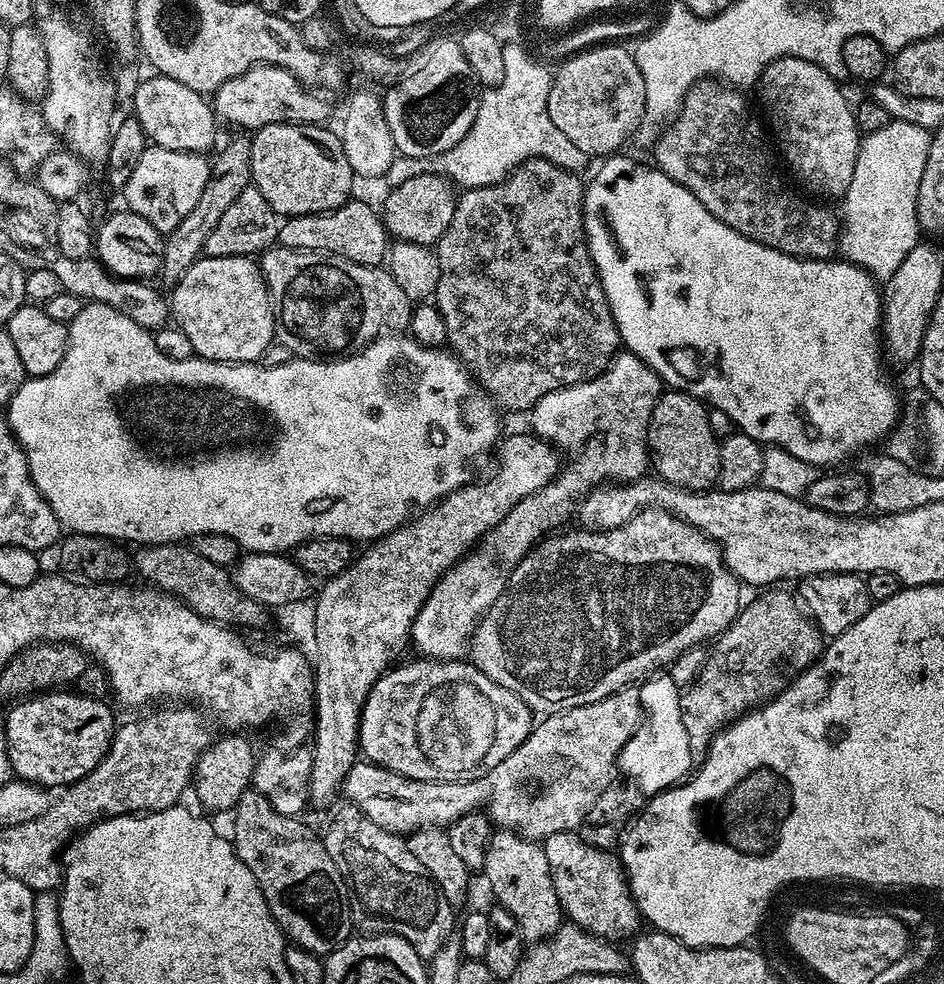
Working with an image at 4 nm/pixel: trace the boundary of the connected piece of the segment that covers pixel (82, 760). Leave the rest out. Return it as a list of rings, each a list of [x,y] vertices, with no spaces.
[[[49,690],[13,703],[9,707],[13,708],[8,712],[8,721],[3,721],[2,724],[6,730],[13,773],[19,779],[26,780],[30,784],[38,784],[45,790],[63,789],[90,774],[90,770],[98,766],[98,762],[107,754],[112,744],[114,731],[112,712],[103,704],[104,702],[95,696],[82,696],[75,690]]]

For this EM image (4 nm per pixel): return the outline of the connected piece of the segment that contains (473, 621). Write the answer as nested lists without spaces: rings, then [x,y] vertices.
[[[624,350],[613,356],[612,363],[601,376],[584,380],[580,384],[572,384],[568,388],[554,390],[530,409],[531,431],[557,449],[565,448],[572,455],[572,465],[569,468],[567,465],[545,488],[540,488],[534,494],[522,498],[522,502],[518,502],[518,506],[514,506],[510,514],[502,518],[500,525],[484,537],[475,551],[465,555],[463,560],[459,560],[453,568],[449,568],[441,576],[440,581],[432,588],[432,593],[429,594],[422,610],[416,615],[416,621],[412,624],[410,644],[413,649],[416,647],[420,651],[417,653],[421,657],[434,660],[458,660],[469,651],[472,634],[481,616],[496,603],[496,599],[502,595],[506,587],[506,572],[500,569],[500,564],[496,560],[501,560],[504,564],[509,563],[508,565],[523,560],[537,542],[556,530],[551,528],[558,527],[571,512],[573,515],[578,502],[583,501],[589,492],[609,482],[631,482],[641,479],[649,471],[648,427],[651,425],[651,414],[654,413],[655,404],[659,402],[661,393],[662,381],[658,373],[650,366],[646,366],[642,358]]]

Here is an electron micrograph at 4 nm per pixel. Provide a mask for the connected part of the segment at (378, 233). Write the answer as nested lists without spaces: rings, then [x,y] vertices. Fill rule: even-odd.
[[[354,199],[332,212],[319,212],[305,216],[290,216],[281,223],[279,247],[299,252],[328,252],[355,264],[375,268],[385,263],[389,255],[390,237],[384,228],[379,211]]]

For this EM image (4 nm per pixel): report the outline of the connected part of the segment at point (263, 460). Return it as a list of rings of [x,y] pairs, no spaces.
[[[95,302],[85,303],[81,307],[80,313],[68,325],[68,349],[60,365],[50,374],[25,379],[24,385],[17,390],[12,401],[7,404],[6,415],[8,424],[12,428],[12,435],[16,437],[20,447],[24,449],[24,453],[28,459],[28,469],[32,475],[33,482],[36,483],[36,489],[42,493],[44,501],[50,506],[50,510],[54,510],[54,514],[60,519],[61,525],[65,529],[71,530],[73,533],[85,532],[88,536],[111,538],[116,542],[133,540],[136,546],[174,544],[177,542],[188,542],[202,535],[224,534],[236,540],[241,549],[247,550],[249,553],[279,552],[284,554],[289,550],[295,549],[296,545],[301,544],[304,540],[314,540],[317,536],[342,536],[345,540],[353,542],[359,542],[359,540],[364,540],[363,542],[375,542],[382,536],[389,536],[395,528],[400,527],[401,524],[409,519],[410,513],[408,511],[411,510],[412,504],[417,504],[417,509],[427,509],[441,498],[448,496],[451,492],[456,492],[469,483],[468,459],[471,456],[478,455],[483,448],[493,447],[492,449],[495,449],[502,436],[502,431],[500,432],[501,413],[498,411],[496,405],[492,403],[487,392],[473,380],[467,368],[452,355],[451,351],[444,348],[427,348],[426,346],[422,346],[417,340],[412,339],[411,335],[408,334],[381,336],[379,340],[373,340],[361,352],[327,362],[293,358],[288,364],[274,366],[273,368],[265,368],[260,362],[253,362],[251,364],[218,364],[215,360],[202,360],[199,358],[193,358],[186,362],[174,362],[170,358],[166,358],[166,354],[162,354],[162,350],[158,350],[153,333],[146,331],[142,326],[138,326],[138,322],[130,322],[130,318],[126,318],[126,314],[122,314],[105,304],[97,304]]]

